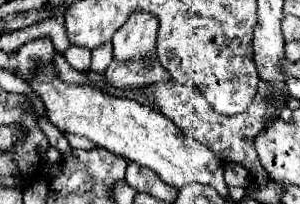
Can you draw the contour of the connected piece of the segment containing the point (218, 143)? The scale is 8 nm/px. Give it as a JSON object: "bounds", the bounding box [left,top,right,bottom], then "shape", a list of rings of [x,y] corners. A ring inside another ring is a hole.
{"bounds":[129,80,271,186],"shape":[[[175,80],[151,84],[151,86],[131,86],[129,90],[141,92],[147,98],[151,98],[157,112],[171,118],[187,136],[193,136],[195,140],[209,146],[223,162],[229,160],[229,162],[241,164],[245,170],[251,172],[253,180],[259,186],[265,186],[269,182],[267,170],[259,164],[259,158],[253,146],[255,136],[263,130],[263,116],[267,116],[267,96],[271,96],[271,88],[267,88],[267,84],[259,82],[259,92],[255,94],[251,108],[247,108],[247,112],[241,112],[239,116],[219,116],[217,112],[213,112],[213,108],[207,104],[203,94],[195,86],[177,84]]]}

